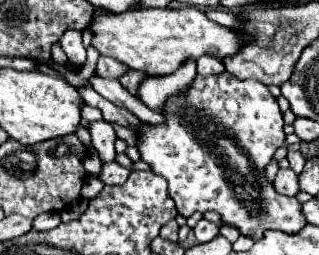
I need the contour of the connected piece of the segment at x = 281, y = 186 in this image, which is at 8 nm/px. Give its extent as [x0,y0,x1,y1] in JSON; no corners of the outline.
[274,169,300,197]

